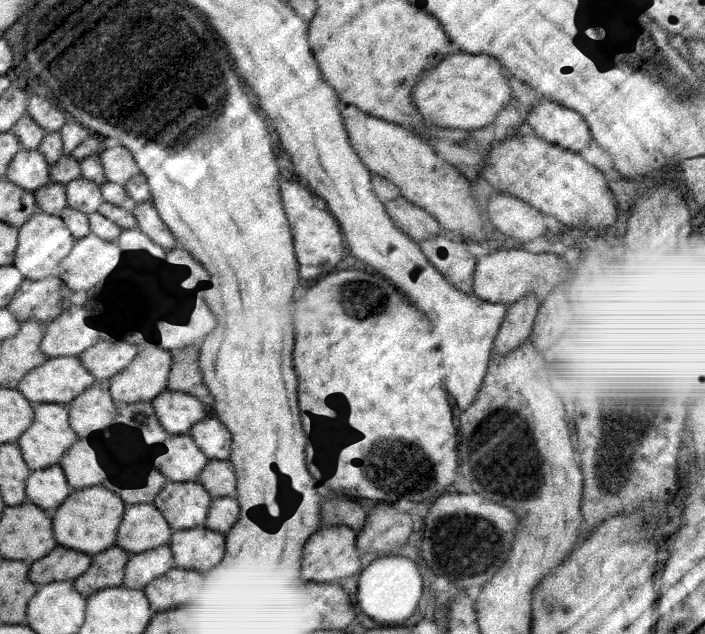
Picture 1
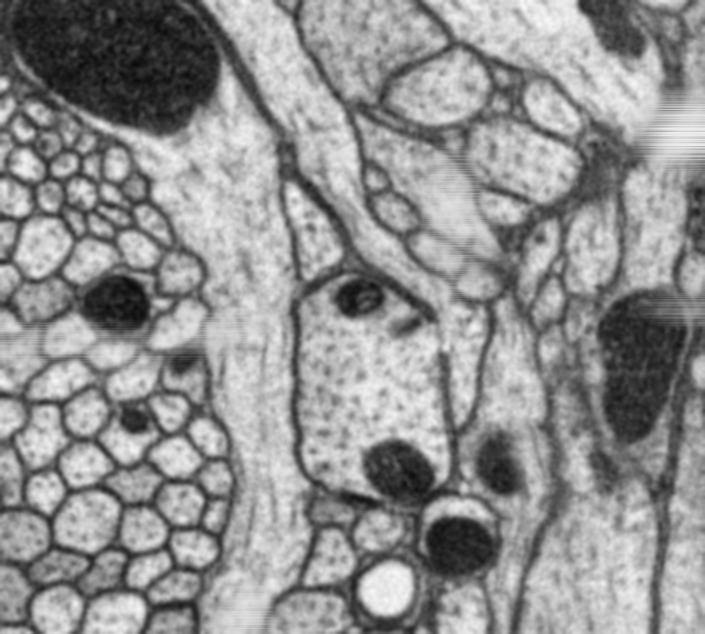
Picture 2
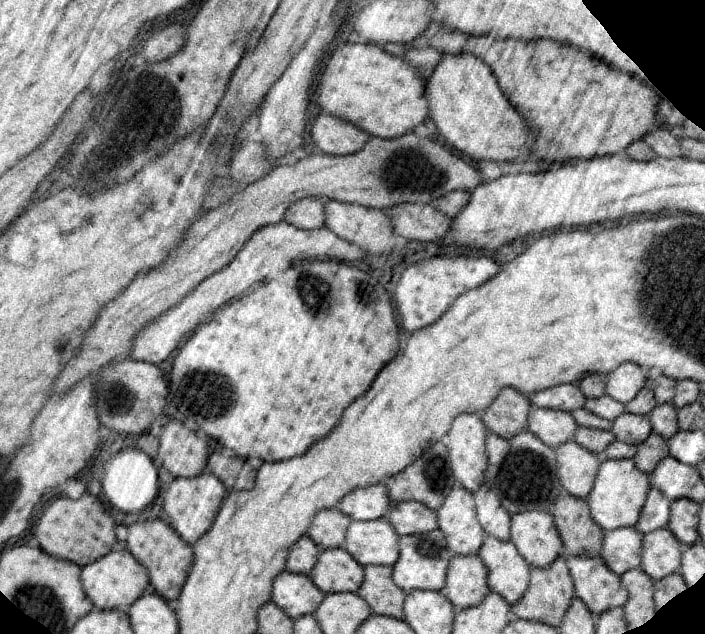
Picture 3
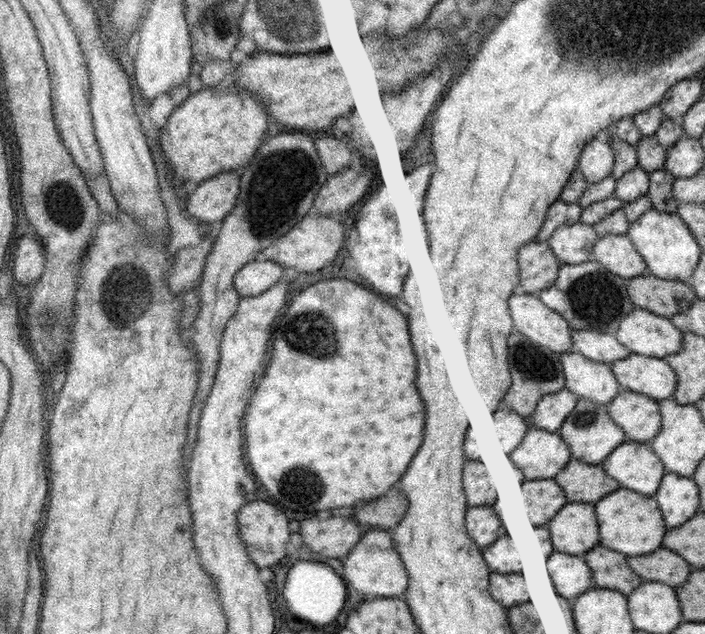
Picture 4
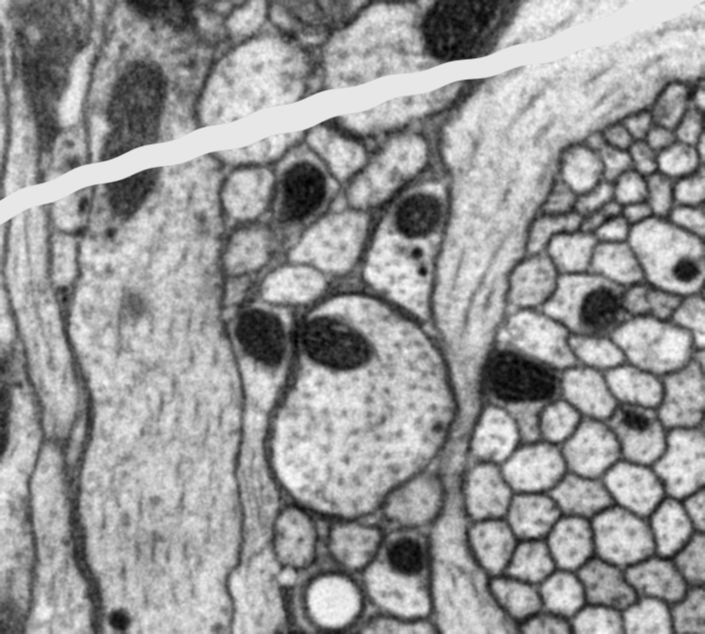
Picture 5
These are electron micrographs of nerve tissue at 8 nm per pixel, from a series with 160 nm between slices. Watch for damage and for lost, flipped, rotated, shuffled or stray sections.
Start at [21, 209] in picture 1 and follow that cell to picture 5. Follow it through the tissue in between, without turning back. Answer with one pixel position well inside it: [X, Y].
[704, 182]

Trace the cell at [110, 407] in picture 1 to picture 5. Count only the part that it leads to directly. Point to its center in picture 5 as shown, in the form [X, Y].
[642, 440]

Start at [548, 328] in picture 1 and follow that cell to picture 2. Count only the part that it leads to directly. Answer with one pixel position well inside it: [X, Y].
[550, 306]

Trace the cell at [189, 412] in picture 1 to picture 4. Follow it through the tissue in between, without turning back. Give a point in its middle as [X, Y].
[551, 411]

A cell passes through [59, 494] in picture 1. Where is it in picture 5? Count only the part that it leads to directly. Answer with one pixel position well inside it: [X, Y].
[670, 522]

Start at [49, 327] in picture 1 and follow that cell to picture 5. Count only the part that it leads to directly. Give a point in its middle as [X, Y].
[649, 344]

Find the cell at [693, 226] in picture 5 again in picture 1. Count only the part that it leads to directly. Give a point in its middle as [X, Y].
[0, 243]

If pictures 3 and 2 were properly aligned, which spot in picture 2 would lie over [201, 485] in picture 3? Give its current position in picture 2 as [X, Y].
[334, 543]

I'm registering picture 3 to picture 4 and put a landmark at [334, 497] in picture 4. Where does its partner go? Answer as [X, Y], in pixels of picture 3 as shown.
[218, 432]

